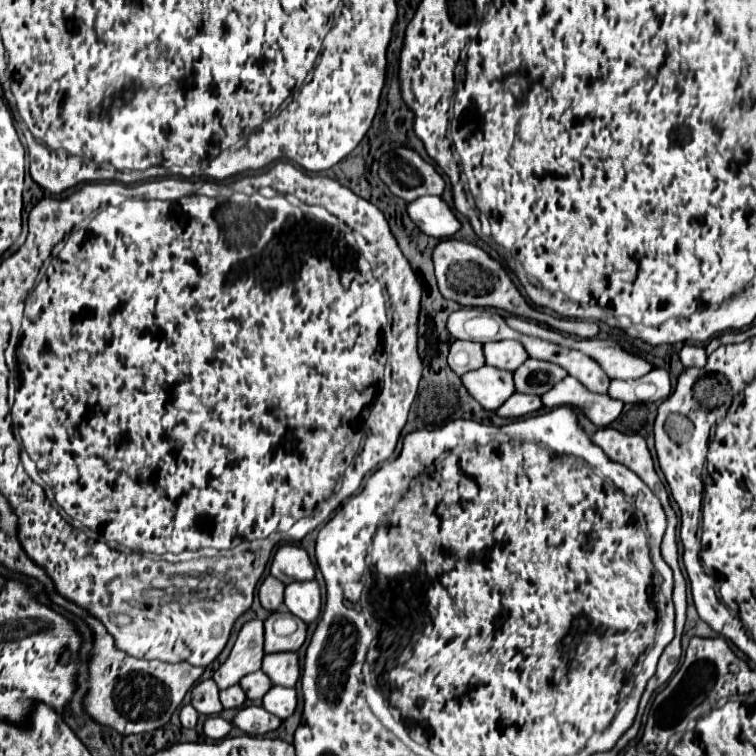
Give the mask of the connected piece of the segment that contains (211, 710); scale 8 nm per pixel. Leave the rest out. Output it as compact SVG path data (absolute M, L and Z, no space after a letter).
M207 679L207 681L201 681L197 683L193 689L191 689L191 705L201 713L201 715L207 715L207 717L213 717L213 715L219 715L223 711L223 705L219 701L219 687L215 685L213 679Z

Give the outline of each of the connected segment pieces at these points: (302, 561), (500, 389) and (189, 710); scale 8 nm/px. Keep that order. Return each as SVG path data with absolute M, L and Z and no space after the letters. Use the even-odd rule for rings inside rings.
M281 545L271 563L271 575L285 585L293 581L311 581L315 577L315 565L309 553L299 545Z
M481 367L471 373L465 373L463 385L469 389L471 397L479 401L485 409L495 411L507 397L515 393L515 383L513 383L513 371L503 371L495 367Z
M185 705L181 709L181 723L183 723L183 727L193 729L197 725L197 721L199 721L199 713L191 705Z

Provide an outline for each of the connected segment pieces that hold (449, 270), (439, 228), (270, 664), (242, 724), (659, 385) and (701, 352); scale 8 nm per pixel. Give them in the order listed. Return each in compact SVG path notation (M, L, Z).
M441 241L433 253L433 263L435 263L435 277L439 281L439 289L445 299L453 299L459 305L465 307L497 307L503 309L511 315L533 319L539 323L545 323L557 331L571 333L583 339L591 339L599 333L599 325L595 321L575 321L575 319L561 319L547 315L543 311L537 311L531 307L525 297L519 293L519 289L513 285L509 271L503 263L495 261L489 253L485 253L481 247L475 247L465 241Z
M419 197L407 207L413 223L427 235L437 239L453 237L461 229L461 221L441 197Z
M297 653L265 655L263 671L269 675L273 685L281 685L281 687L295 687L301 677Z
M257 705L243 707L241 711L237 711L237 715L233 719L233 725L249 735L265 735L269 731L279 729L281 723L283 721L279 717L271 715L269 711L265 711L263 707L257 707Z
M653 369L639 379L611 381L609 395L623 403L653 403L667 399L671 393L671 377L667 369Z
M685 345L685 347L681 349L681 361L683 361L685 367L705 367L705 365L707 365L705 347Z

